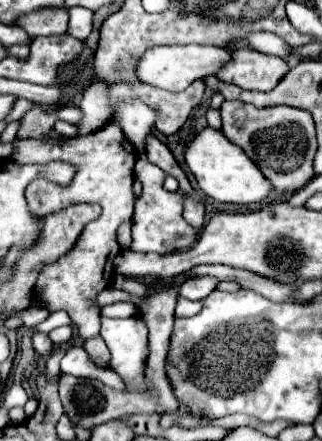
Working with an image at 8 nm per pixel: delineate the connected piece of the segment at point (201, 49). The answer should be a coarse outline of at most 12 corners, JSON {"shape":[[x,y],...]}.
{"shape":[[153,46],[139,60],[143,84],[181,92],[229,58],[217,46]]}

